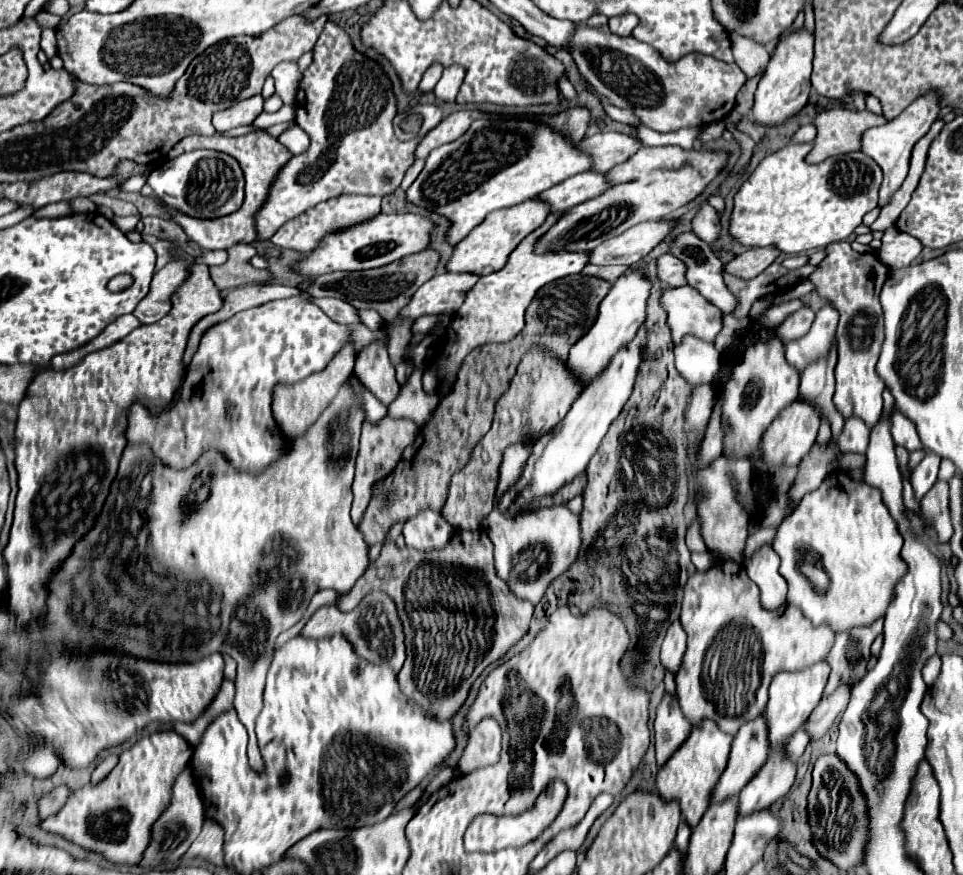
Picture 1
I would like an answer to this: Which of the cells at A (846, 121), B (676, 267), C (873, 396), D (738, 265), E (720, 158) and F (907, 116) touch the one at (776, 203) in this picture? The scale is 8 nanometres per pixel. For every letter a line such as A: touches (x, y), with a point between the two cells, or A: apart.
A: touches (825, 158)
B: apart
C: touches (835, 242)
D: touches (765, 247)
E: apart
F: touches (881, 172)

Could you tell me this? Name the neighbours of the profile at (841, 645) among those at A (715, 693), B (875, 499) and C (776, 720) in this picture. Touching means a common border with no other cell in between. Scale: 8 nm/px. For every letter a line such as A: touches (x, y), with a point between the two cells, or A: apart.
A: touches (830, 647)
B: touches (860, 625)
C: touches (827, 678)

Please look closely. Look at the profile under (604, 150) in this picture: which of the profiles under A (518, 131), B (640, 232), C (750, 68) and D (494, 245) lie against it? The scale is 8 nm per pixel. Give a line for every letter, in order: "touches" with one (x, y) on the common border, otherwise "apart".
A: touches (584, 154)
B: apart
C: apart
D: apart

